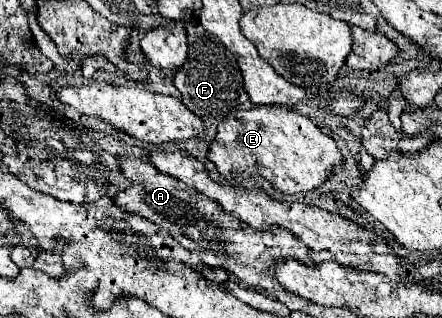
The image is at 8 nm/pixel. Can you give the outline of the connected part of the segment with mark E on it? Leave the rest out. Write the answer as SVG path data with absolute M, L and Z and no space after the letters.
M267 104L231 110L219 124L207 158L225 178L229 178L231 172L235 176L259 174L285 194L307 192L321 186L327 180L331 168L343 160L335 140L329 134L323 134L323 130L307 116L287 106Z

